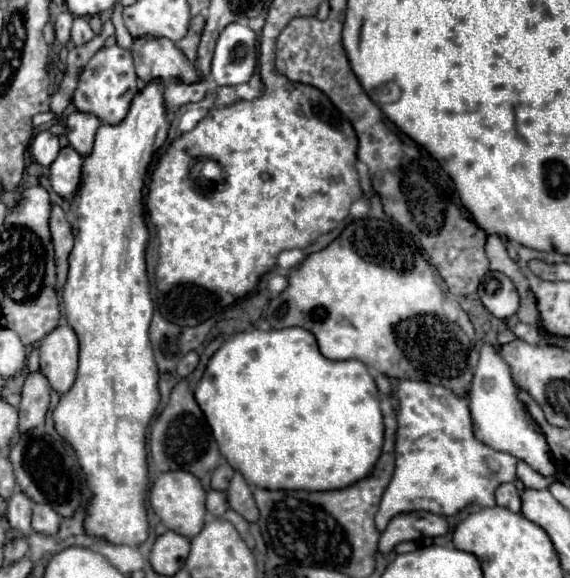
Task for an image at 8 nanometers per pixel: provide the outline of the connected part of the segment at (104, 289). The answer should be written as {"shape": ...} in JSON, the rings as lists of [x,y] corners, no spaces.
{"shape":[[[152,81],[148,83],[144,89],[138,91],[138,95],[132,101],[132,107],[128,111],[128,117],[120,123],[120,125],[100,125],[98,133],[96,133],[96,141],[94,141],[94,151],[92,155],[88,155],[84,159],[84,167],[82,167],[82,179],[80,179],[80,189],[76,193],[76,197],[70,203],[70,211],[68,211],[68,223],[72,225],[74,231],[74,249],[70,253],[70,271],[68,271],[68,279],[62,291],[62,305],[66,311],[66,321],[68,325],[74,329],[74,333],[78,335],[80,341],[80,365],[78,365],[78,377],[76,383],[72,385],[72,389],[68,393],[64,393],[60,397],[58,407],[52,413],[54,419],[54,427],[58,431],[58,435],[62,439],[66,439],[70,443],[70,447],[76,453],[78,465],[86,475],[86,483],[88,489],[92,493],[92,499],[86,507],[86,517],[84,517],[84,531],[86,535],[92,537],[100,537],[108,543],[114,545],[130,545],[130,547],[138,547],[148,539],[148,519],[146,519],[146,509],[144,509],[144,497],[146,497],[146,485],[148,485],[148,465],[146,465],[146,427],[150,423],[150,419],[157,412],[160,405],[160,391],[158,391],[158,367],[154,361],[154,353],[152,353],[152,345],[148,339],[148,327],[152,321],[152,299],[150,299],[150,287],[148,287],[148,277],[146,277],[146,245],[148,245],[148,227],[146,227],[146,217],[144,217],[144,203],[142,203],[142,189],[144,189],[144,179],[146,173],[150,169],[150,165],[154,163],[154,155],[158,153],[158,149],[164,145],[166,141],[166,133],[168,133],[168,113],[166,113],[166,105],[162,99],[162,83],[160,81]]]}

